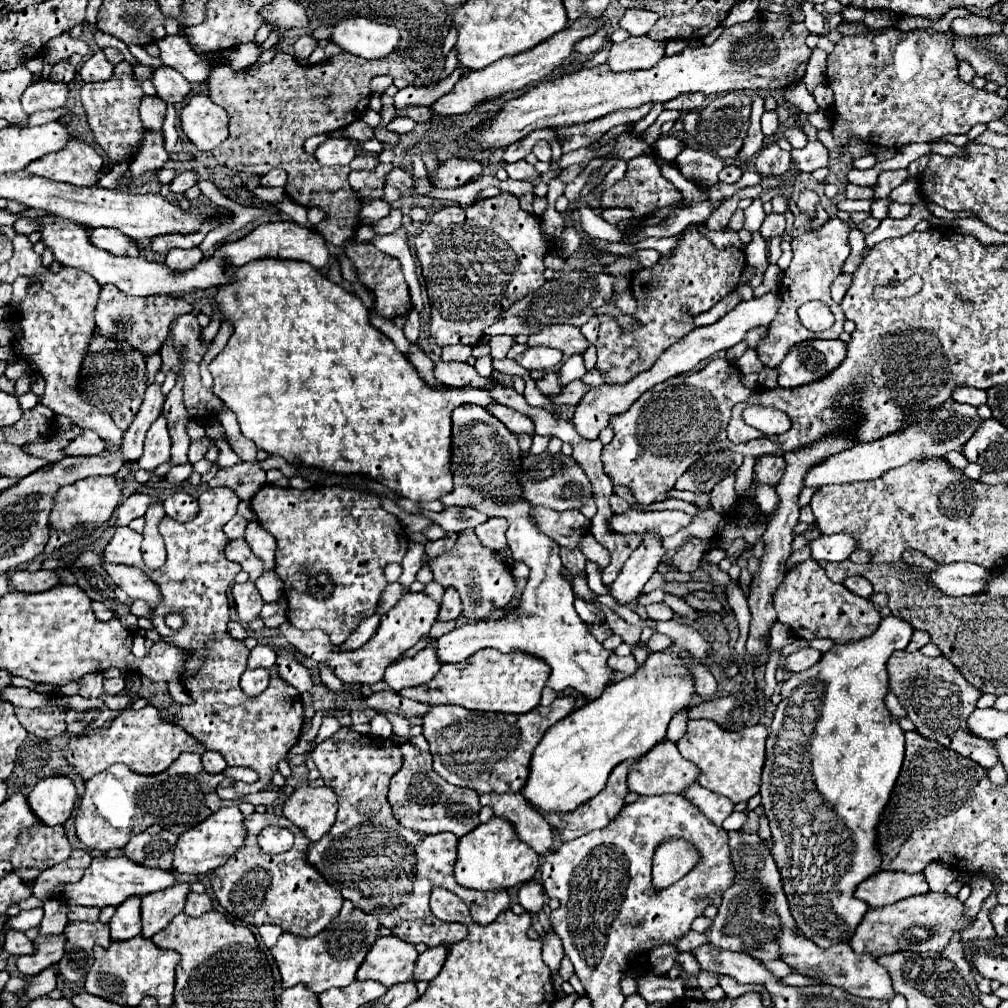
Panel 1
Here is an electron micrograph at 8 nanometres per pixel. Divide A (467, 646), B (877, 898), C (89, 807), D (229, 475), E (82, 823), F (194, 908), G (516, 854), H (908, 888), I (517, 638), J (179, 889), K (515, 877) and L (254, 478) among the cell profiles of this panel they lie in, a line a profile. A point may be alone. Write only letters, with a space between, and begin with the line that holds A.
A I
B H
C E
D L
F
G K
J

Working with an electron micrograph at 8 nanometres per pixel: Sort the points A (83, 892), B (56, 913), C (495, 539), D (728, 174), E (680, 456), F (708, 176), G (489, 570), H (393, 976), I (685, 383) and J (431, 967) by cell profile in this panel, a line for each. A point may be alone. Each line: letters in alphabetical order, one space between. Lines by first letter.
A
B
C
D
E I
F
G
H
J

